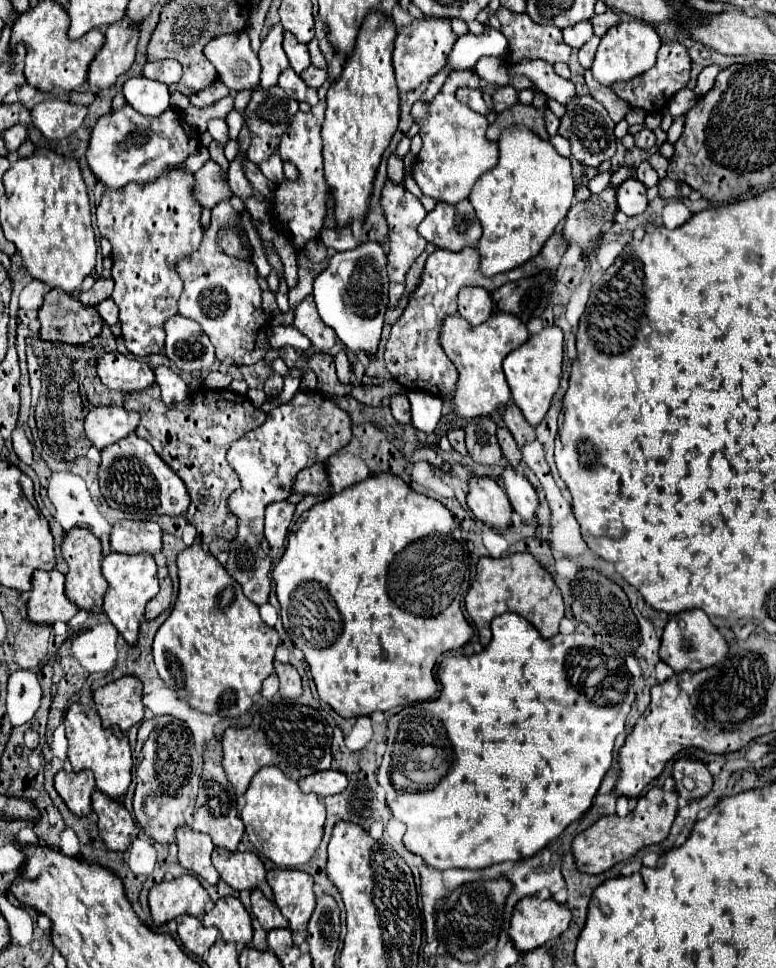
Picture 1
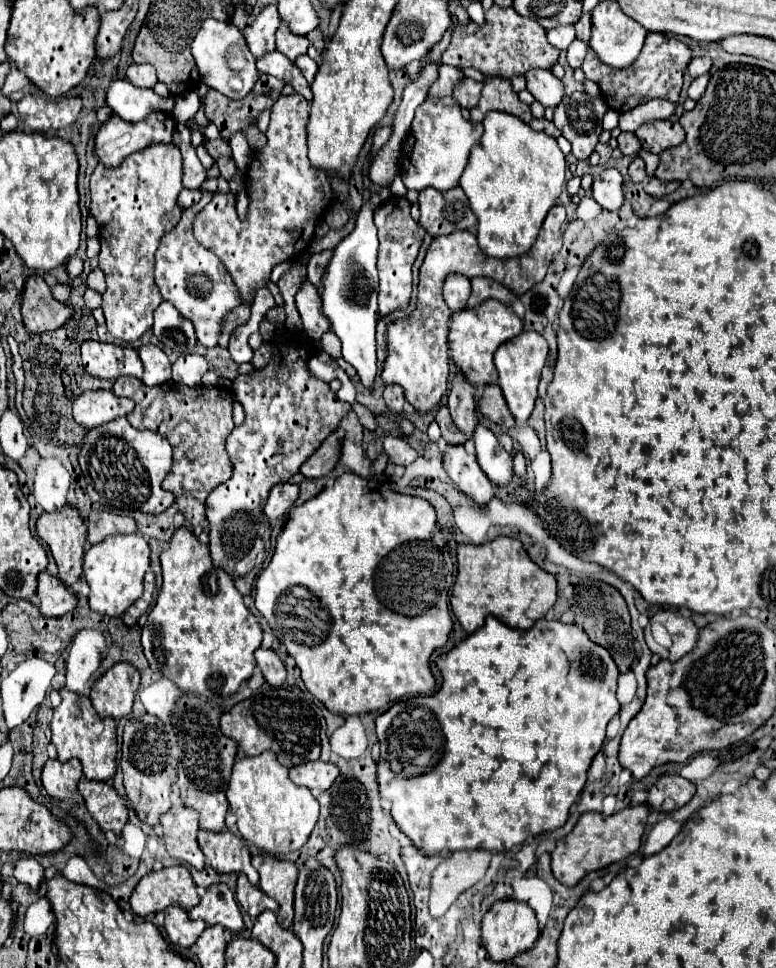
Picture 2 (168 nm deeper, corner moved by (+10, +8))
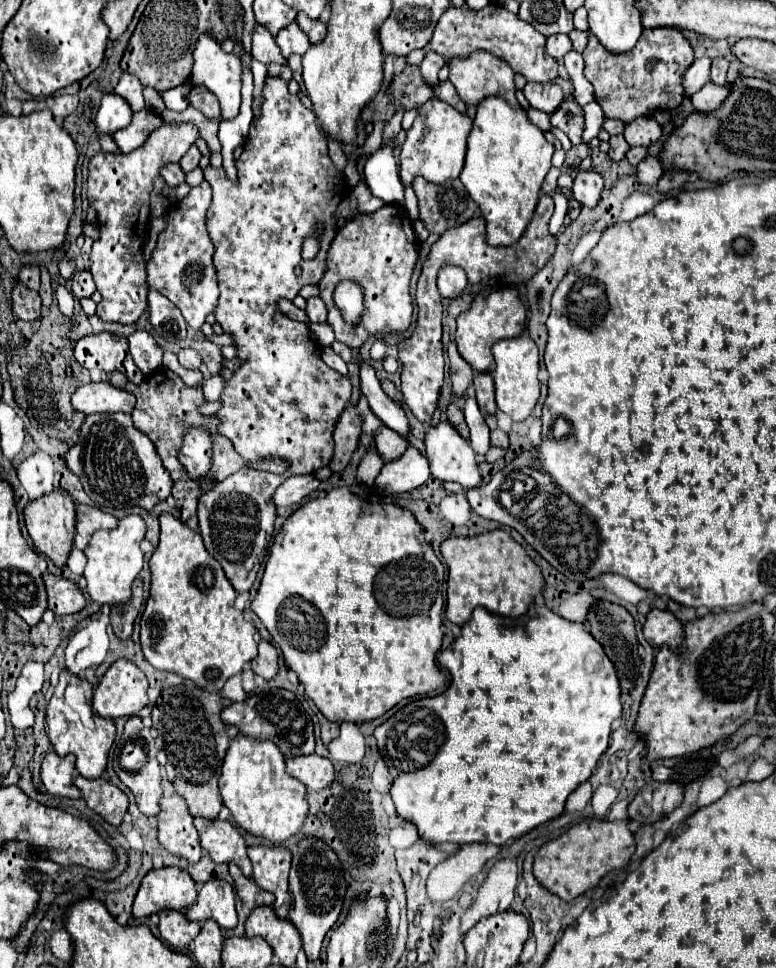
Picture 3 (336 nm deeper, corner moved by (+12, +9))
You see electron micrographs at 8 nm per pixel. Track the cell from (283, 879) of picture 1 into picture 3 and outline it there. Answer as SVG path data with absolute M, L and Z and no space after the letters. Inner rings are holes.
M250 846L248 858L254 866L252 878L260 888L276 896L272 908L278 918L288 918L290 892L288 892L288 872L290 872L290 850L282 846Z

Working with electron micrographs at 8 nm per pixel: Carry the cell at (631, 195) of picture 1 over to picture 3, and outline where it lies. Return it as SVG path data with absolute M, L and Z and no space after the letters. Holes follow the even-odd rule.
M578 172L572 184L572 196L574 200L580 202L580 206L588 206L594 208L600 200L600 192L602 192L604 180L598 172Z

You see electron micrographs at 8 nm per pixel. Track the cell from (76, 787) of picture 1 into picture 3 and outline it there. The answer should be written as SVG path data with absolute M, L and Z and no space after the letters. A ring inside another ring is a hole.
M56 752L46 754L42 762L42 782L48 792L66 798L80 798L80 790L74 786L74 756L58 756Z

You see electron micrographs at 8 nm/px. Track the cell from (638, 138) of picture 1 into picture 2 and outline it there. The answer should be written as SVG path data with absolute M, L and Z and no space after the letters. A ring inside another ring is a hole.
M620 133L620 137L618 137L618 147L620 147L620 151L622 151L624 155L634 155L634 153L640 151L642 143L640 143L640 139L636 137L636 133Z

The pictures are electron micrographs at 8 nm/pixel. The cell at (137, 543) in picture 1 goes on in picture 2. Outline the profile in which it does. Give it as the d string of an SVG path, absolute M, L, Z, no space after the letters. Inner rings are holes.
M94 511L88 517L88 541L90 543L100 543L106 539L106 535L136 533L136 531L138 531L138 525L132 517L114 515L108 511Z

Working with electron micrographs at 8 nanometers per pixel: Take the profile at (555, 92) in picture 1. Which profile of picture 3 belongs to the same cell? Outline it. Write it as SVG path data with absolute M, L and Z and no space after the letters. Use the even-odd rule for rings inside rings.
M528 82L524 86L524 96L530 102L532 108L542 110L546 114L556 112L560 102L564 100L564 92L558 84L538 84L538 82Z

